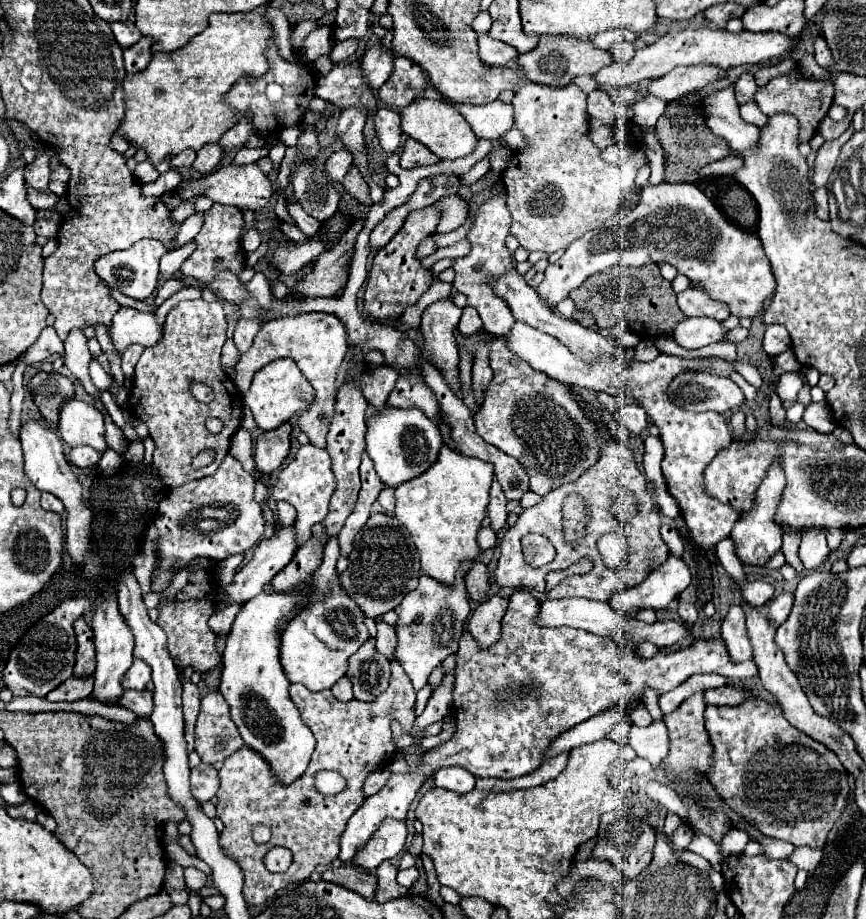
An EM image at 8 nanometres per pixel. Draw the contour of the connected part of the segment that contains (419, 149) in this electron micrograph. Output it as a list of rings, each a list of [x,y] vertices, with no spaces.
[[[408,139],[404,143],[402,155],[400,155],[400,167],[402,169],[414,169],[414,167],[434,165],[434,163],[440,163],[440,159],[434,153],[430,153],[430,149],[422,147],[422,143],[418,143],[414,139]]]

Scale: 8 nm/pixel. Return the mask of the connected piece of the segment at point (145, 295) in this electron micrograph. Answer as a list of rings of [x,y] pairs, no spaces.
[[[142,239],[136,245],[132,245],[126,251],[112,251],[106,257],[100,257],[96,261],[96,273],[102,281],[108,283],[108,287],[118,289],[122,295],[134,299],[134,301],[146,301],[154,297],[156,285],[158,285],[158,263],[160,257],[166,253],[166,247],[156,239]]]

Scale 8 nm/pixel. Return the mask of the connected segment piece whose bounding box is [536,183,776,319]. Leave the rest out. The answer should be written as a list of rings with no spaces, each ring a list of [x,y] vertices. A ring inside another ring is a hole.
[[[694,183],[646,185],[640,197],[646,197],[646,213],[638,211],[628,217],[618,215],[612,227],[600,227],[586,233],[574,241],[556,263],[546,267],[544,291],[548,295],[542,295],[542,283],[536,287],[536,293],[546,307],[556,309],[556,305],[566,299],[572,289],[582,285],[582,281],[612,265],[624,263],[640,267],[646,263],[670,263],[678,273],[690,279],[692,287],[726,303],[730,315],[748,319],[758,317],[764,301],[776,289],[758,235],[728,221]]]

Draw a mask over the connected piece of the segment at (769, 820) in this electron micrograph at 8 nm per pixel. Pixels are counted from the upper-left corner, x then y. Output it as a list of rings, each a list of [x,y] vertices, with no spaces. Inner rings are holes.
[[[752,697],[736,707],[716,707],[708,705],[704,711],[706,731],[710,735],[714,747],[714,759],[710,773],[706,779],[712,783],[718,797],[738,815],[742,815],[752,827],[756,827],[762,835],[782,839],[792,843],[794,847],[814,847],[820,849],[826,845],[826,837],[830,829],[836,825],[840,815],[848,805],[850,783],[848,773],[838,761],[838,757],[826,749],[822,743],[810,739],[796,727],[792,727],[782,713],[778,701],[766,701],[760,697]],[[840,777],[840,791],[838,787],[832,791],[818,791],[818,787],[826,787],[826,779]]]

